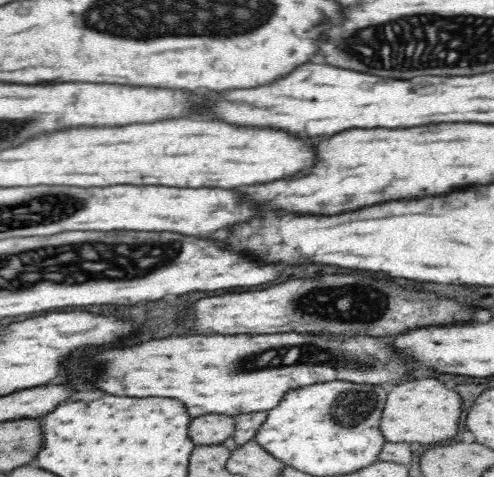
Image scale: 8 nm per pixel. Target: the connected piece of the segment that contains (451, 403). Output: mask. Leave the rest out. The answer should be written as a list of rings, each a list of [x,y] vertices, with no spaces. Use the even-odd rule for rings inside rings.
[[[436,379],[402,383],[389,391],[387,399],[380,421],[380,429],[387,442],[426,445],[446,441],[458,433],[462,419],[462,399]]]

